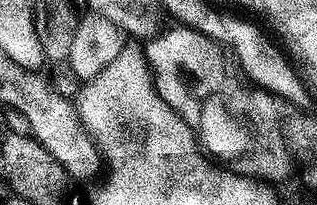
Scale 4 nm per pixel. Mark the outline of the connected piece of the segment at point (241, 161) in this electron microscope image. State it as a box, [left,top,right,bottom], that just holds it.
[143,24,291,184]

